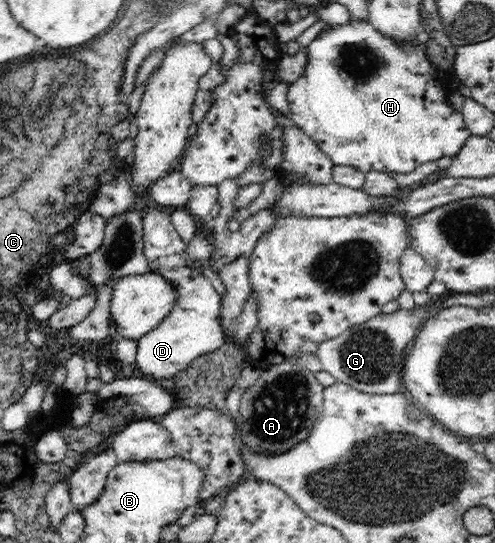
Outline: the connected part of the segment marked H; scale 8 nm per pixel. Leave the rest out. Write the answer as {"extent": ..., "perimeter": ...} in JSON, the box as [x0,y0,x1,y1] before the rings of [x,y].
{"extent":[288,18,472,174],"perimeter":[[[368,18],[364,21],[352,20],[348,25],[328,24],[326,29],[322,30],[306,47],[305,47],[306,65],[300,77],[292,82],[288,87],[288,109],[292,119],[292,124],[298,126],[302,131],[306,132],[310,137],[314,138],[316,144],[322,148],[322,152],[326,153],[330,160],[334,161],[336,166],[352,166],[365,174],[368,172],[384,172],[384,173],[410,173],[416,167],[430,161],[438,161],[442,157],[454,159],[466,141],[472,137],[472,132],[466,126],[462,112],[450,106],[448,102],[450,96],[450,87],[452,77],[446,74],[432,62],[426,52],[426,44],[420,42],[417,36],[411,39],[411,42],[394,41],[386,34],[380,32],[376,27],[368,22]]]}

